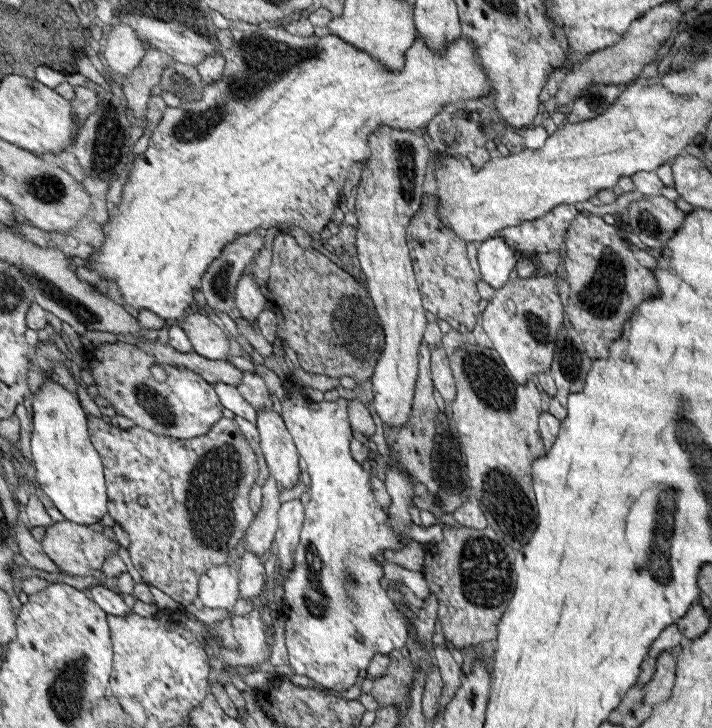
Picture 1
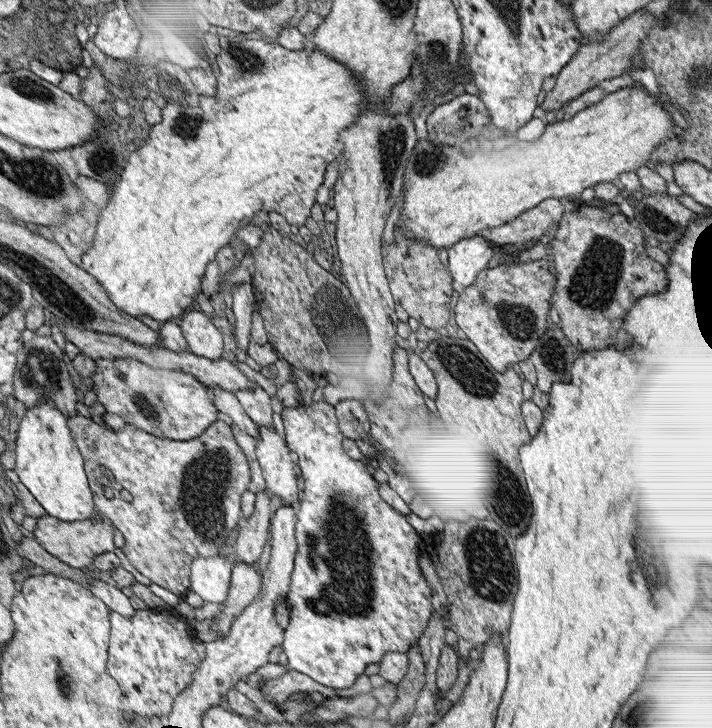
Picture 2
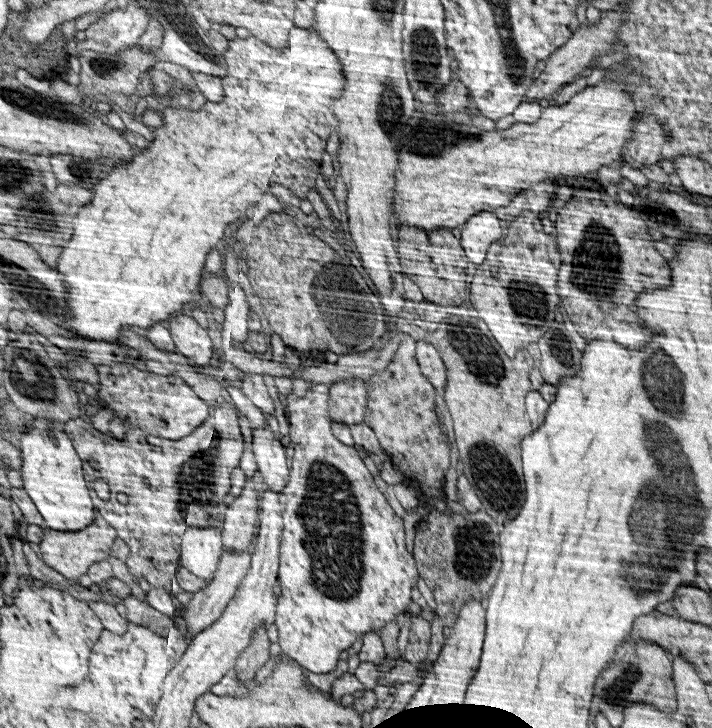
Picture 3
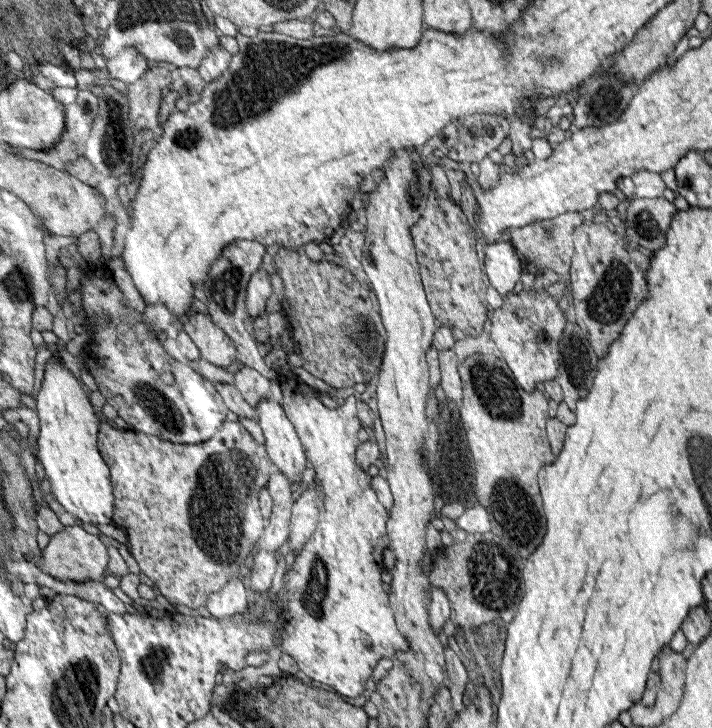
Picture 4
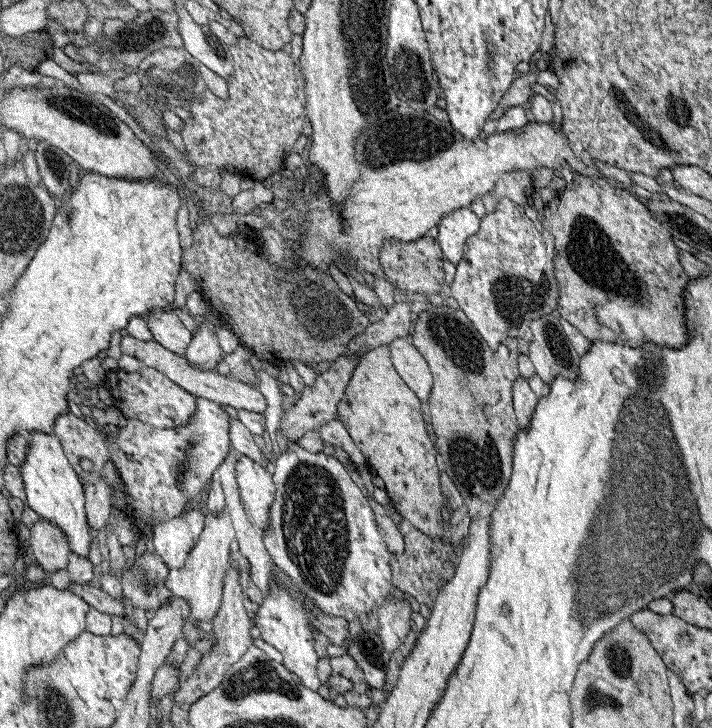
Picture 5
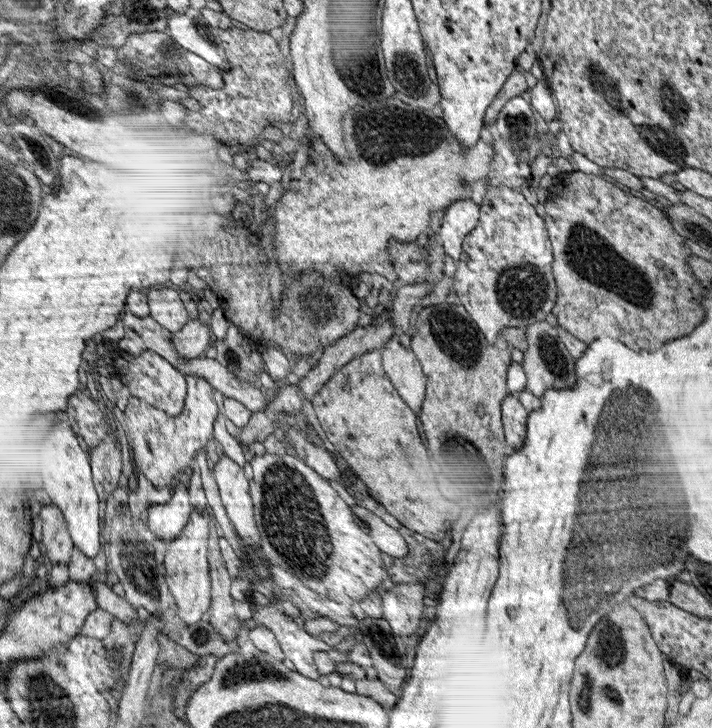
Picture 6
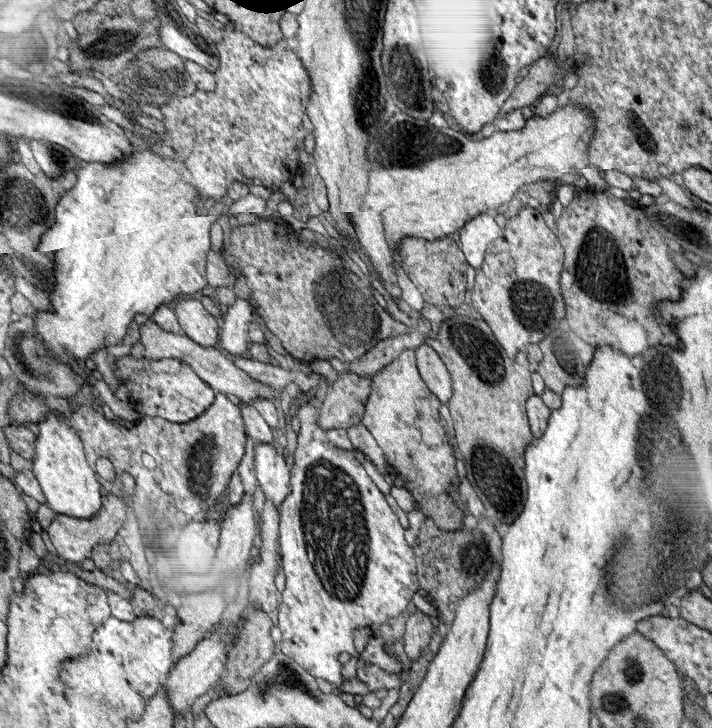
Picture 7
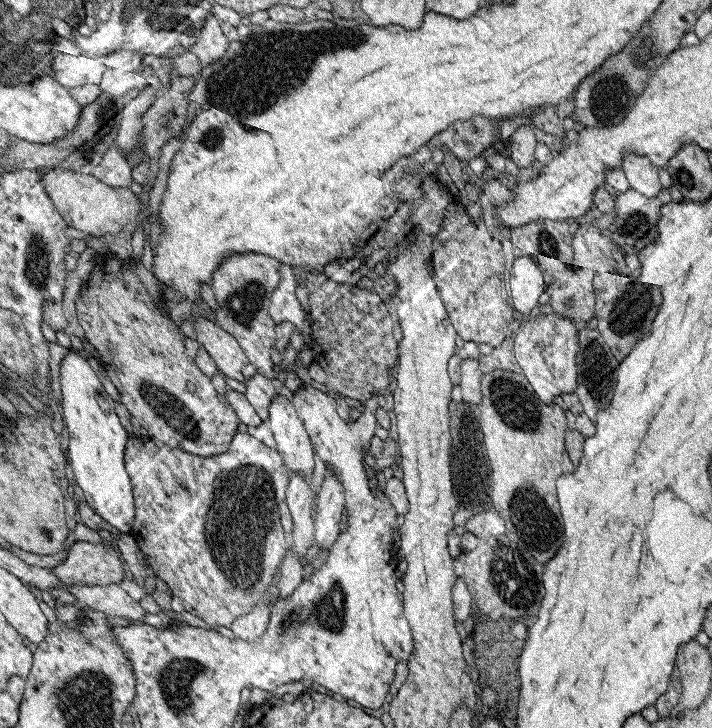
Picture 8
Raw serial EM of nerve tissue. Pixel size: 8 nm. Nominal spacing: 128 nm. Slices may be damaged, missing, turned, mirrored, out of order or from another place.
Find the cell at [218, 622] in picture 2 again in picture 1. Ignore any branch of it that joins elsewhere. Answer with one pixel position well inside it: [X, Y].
[253, 580]

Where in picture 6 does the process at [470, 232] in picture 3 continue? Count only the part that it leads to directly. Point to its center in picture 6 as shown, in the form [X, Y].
[462, 217]

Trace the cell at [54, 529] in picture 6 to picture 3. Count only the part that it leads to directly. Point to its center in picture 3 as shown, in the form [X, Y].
[73, 554]

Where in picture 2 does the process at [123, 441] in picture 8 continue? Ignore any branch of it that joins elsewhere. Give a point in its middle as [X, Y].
[50, 463]

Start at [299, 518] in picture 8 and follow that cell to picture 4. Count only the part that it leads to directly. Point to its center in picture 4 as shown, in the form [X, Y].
[276, 534]

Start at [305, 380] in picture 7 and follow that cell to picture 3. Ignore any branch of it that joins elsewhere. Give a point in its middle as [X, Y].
[357, 365]

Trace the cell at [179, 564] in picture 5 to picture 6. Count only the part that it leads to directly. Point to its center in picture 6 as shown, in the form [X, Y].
[171, 521]

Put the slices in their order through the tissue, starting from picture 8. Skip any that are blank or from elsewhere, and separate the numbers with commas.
8, 4, 1, 2, 3, 7, 5, 6

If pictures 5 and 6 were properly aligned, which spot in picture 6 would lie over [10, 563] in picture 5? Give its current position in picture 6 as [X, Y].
[23, 558]

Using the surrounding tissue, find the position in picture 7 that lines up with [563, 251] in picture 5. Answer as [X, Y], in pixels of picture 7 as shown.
[566, 261]

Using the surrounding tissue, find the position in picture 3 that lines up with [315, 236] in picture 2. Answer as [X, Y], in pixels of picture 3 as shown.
[329, 221]

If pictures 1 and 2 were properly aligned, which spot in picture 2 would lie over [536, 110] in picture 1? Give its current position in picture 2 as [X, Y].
[539, 111]

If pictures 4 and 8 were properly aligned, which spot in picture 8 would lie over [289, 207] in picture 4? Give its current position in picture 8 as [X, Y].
[307, 215]

